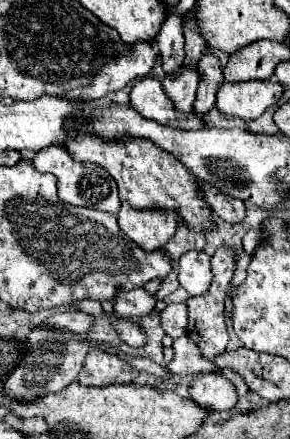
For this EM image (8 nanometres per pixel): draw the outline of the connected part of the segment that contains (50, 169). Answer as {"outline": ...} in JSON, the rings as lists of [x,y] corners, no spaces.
{"outline":[[[51,145],[51,149],[41,149],[33,157],[33,165],[41,173],[53,173],[57,177],[57,189],[59,189],[59,199],[69,203],[69,205],[79,205],[79,207],[91,207],[107,213],[119,213],[121,201],[117,195],[117,183],[115,179],[95,163],[79,163],[75,161],[63,147]]]}

